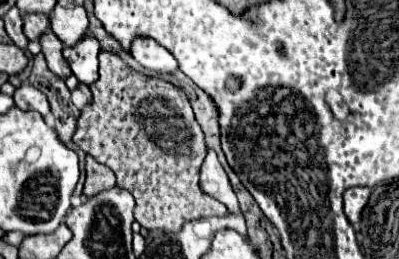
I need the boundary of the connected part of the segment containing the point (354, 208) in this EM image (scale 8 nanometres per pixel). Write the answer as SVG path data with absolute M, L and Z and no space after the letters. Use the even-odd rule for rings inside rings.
M351 187L345 191L345 215L351 225L357 227L369 195L371 195L369 187Z

